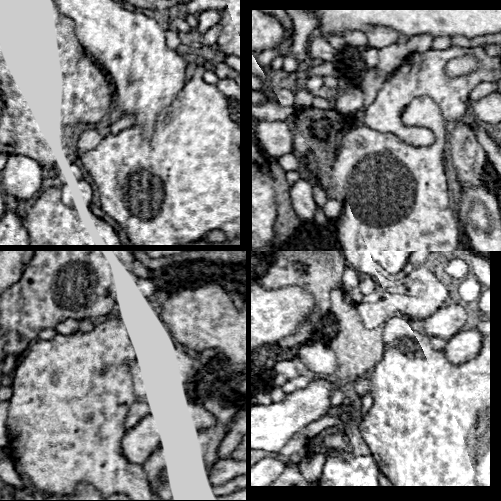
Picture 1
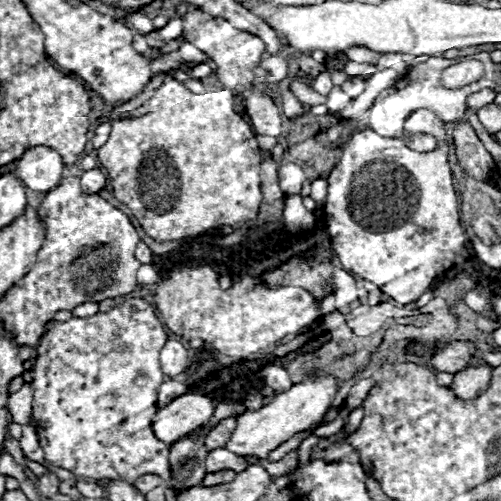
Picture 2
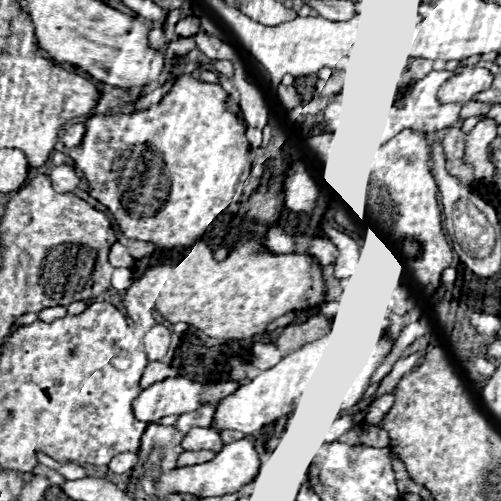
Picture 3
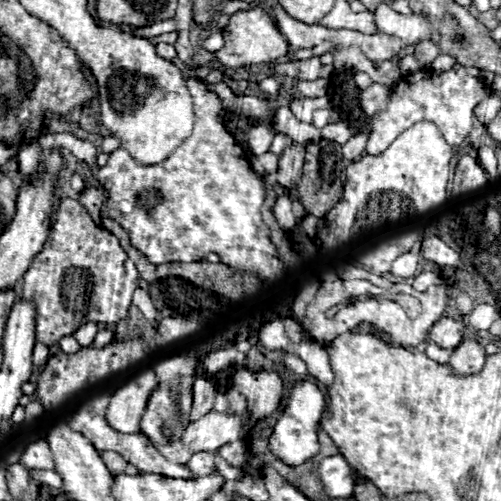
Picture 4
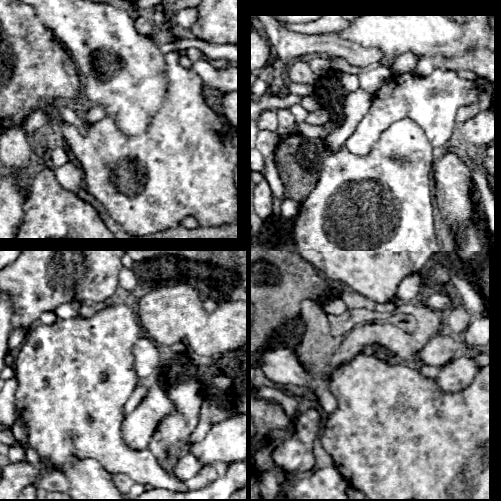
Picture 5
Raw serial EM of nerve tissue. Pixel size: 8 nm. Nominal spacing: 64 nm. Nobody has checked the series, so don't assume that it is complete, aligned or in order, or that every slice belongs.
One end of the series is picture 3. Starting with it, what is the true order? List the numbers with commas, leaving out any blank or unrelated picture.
3, 2, 1, 5, 4

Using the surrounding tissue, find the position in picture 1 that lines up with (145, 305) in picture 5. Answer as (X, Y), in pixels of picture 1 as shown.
(170, 314)

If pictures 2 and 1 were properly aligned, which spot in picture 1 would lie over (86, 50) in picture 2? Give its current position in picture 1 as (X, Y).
(119, 47)

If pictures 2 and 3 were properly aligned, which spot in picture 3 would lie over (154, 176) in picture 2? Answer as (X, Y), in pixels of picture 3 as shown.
(140, 178)

